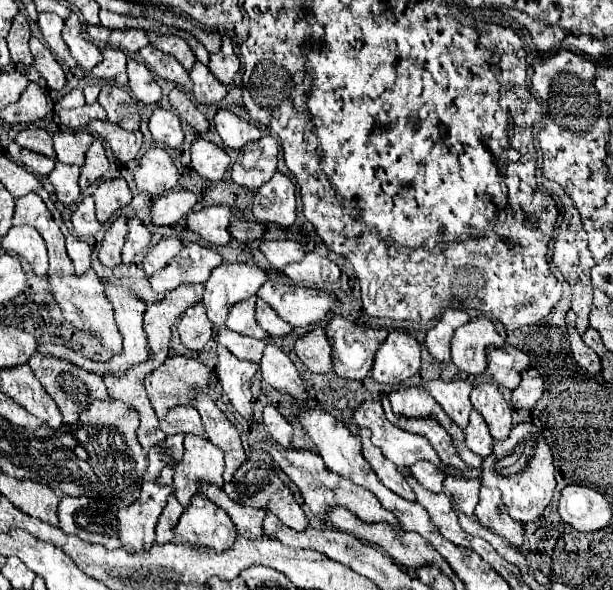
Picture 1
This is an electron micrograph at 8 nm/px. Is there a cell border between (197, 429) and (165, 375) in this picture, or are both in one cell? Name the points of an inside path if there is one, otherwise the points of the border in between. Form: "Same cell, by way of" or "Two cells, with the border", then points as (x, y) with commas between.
Two cells, with the border (160, 420), (163, 420), (167, 416), (167, 413), (171, 411), (171, 409), (177, 408), (178, 406), (190, 406)

